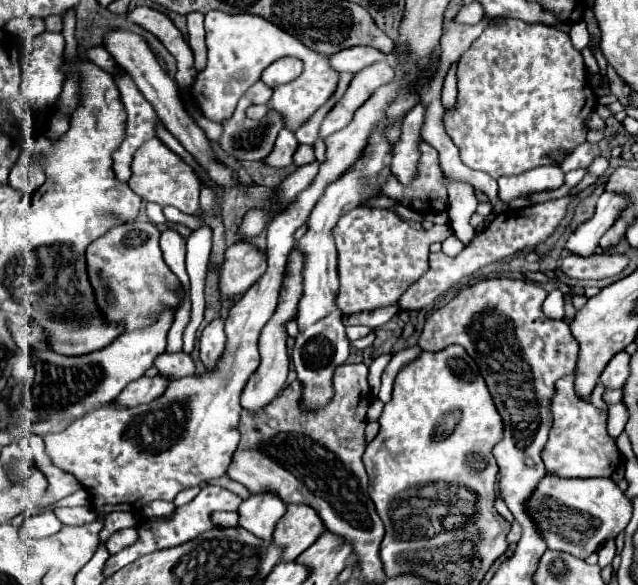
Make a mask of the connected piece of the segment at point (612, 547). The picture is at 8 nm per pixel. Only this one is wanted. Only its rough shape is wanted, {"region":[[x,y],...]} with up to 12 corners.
{"region":[[606,541],[598,551],[598,565],[608,567],[616,555],[616,543]]}

